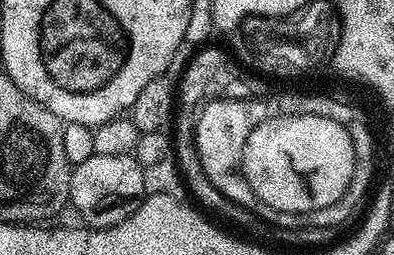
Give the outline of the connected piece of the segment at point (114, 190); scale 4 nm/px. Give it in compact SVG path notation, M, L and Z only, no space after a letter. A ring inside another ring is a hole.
M93 155L77 164L70 173L69 206L82 214L81 222L94 229L111 227L124 221L147 196L144 189L144 168L133 155L104 157Z

